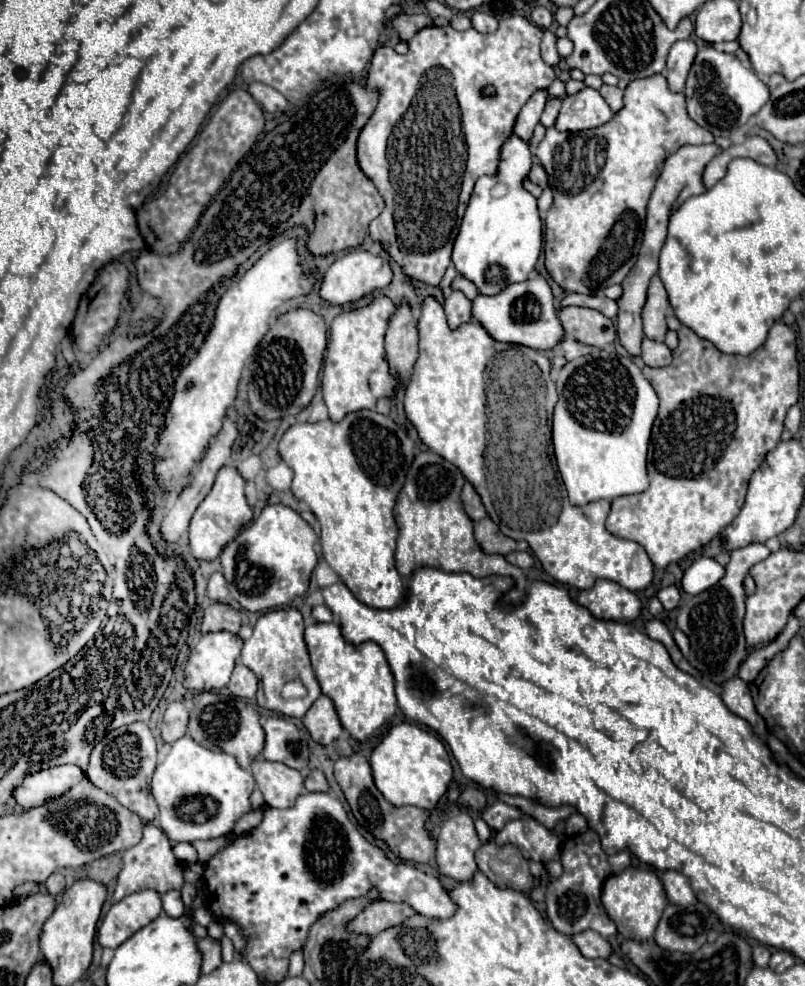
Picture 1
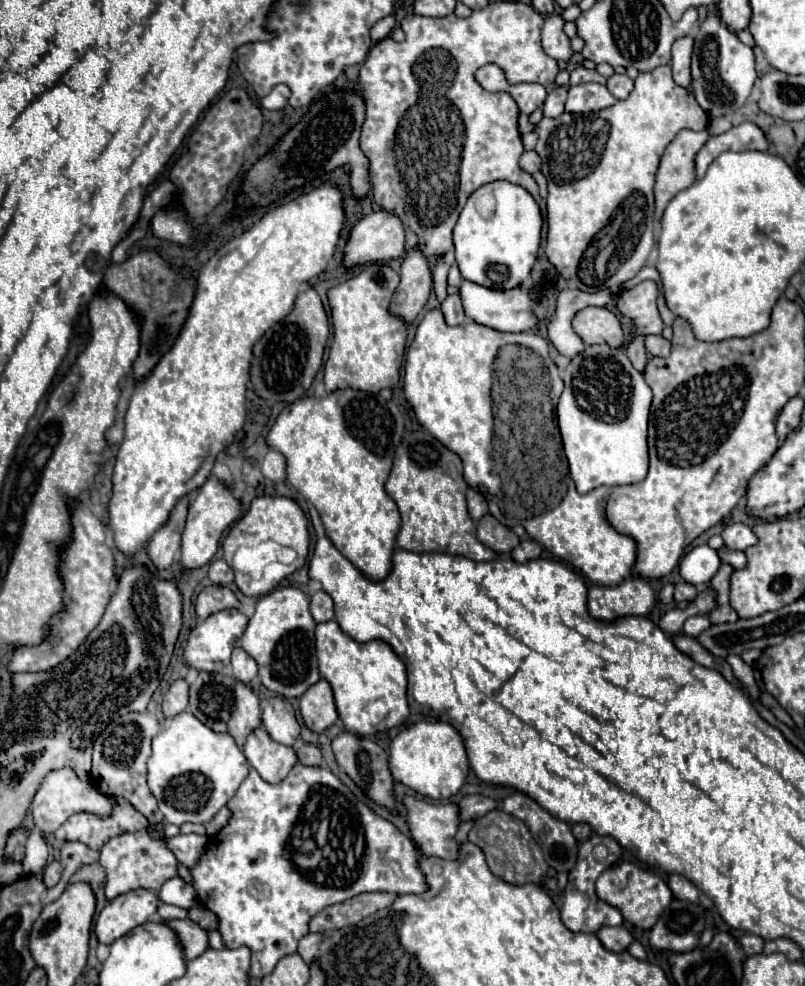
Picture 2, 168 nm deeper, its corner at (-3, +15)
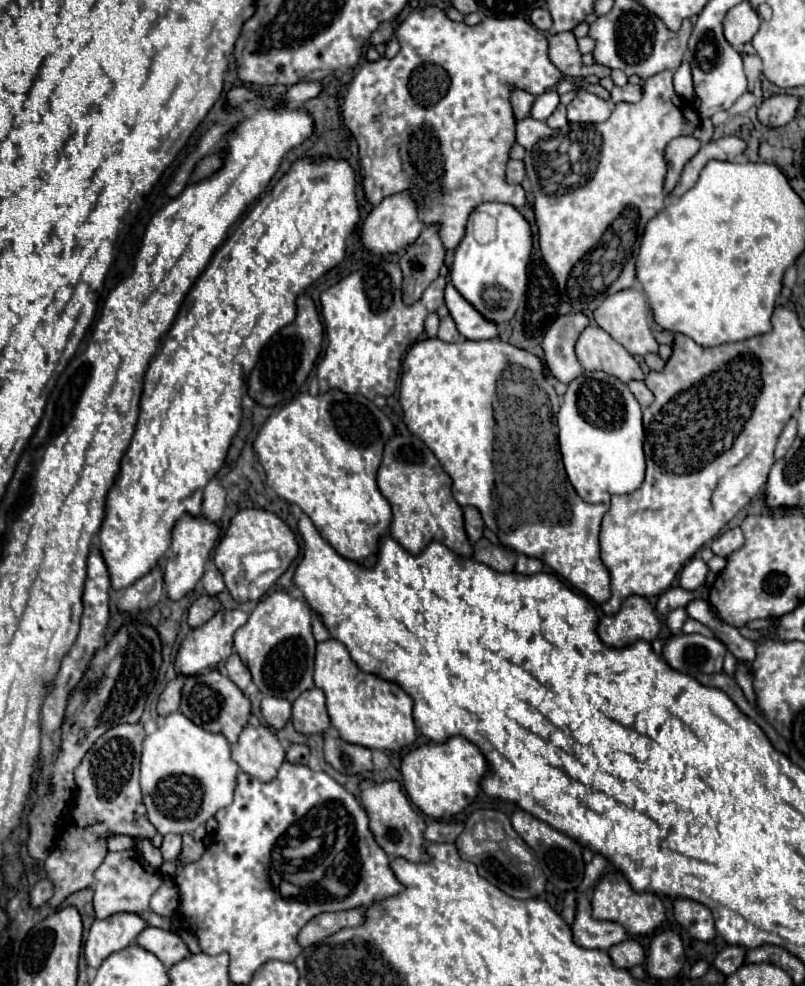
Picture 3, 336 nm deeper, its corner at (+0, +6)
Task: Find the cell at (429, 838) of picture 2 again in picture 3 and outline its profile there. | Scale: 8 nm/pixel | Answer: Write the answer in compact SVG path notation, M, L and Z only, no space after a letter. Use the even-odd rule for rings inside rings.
M362 780L358 784L360 788L360 802L368 814L368 826L370 832L376 840L376 844L388 854L388 858L392 856L402 856L410 862L424 862L430 856L426 854L426 840L424 840L424 820L420 814L416 814L406 798L406 794L400 788L400 782L396 780L386 780L386 782L372 782L372 780Z

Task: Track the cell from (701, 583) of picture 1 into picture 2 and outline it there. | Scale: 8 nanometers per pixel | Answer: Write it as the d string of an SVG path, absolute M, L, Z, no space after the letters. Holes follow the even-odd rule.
M699 545L681 559L681 577L695 587L707 585L719 571L719 567L721 567L719 553L709 545Z

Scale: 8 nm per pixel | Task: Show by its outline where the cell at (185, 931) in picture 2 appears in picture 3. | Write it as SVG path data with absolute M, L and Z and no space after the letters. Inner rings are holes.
M144 928L138 938L136 944L142 946L144 950L152 952L166 968L170 968L174 962L180 962L182 958L190 956L186 944L180 940L180 936L176 932L170 930L162 930L162 928Z

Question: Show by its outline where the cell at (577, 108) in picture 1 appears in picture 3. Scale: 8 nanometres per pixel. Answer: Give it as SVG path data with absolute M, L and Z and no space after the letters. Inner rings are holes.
M578 92L574 100L568 104L568 120L570 122L604 122L610 116L610 104L590 92Z

